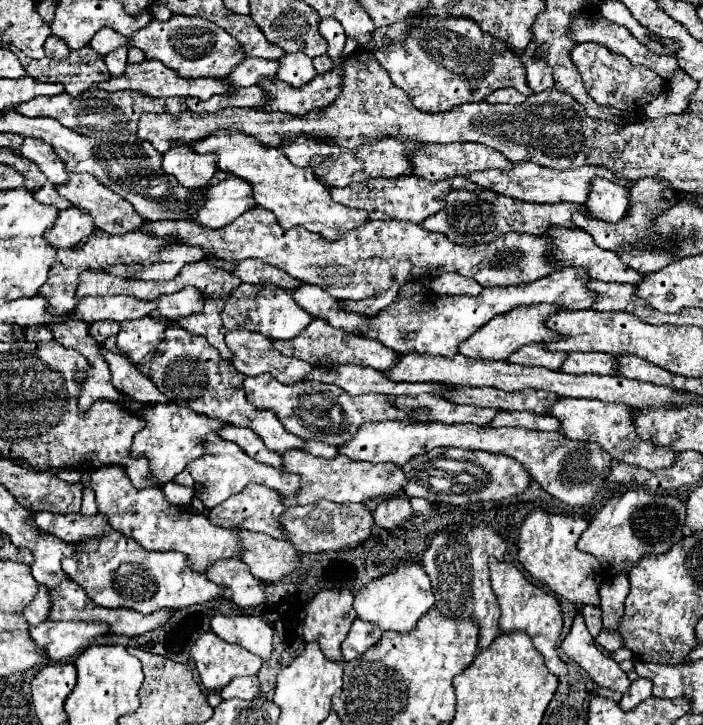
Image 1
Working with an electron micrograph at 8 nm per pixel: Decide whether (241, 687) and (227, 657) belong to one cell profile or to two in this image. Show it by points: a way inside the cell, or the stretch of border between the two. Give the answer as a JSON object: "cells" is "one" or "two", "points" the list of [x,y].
{"cells":"two","points":[[219,691],[220,689],[223,689],[225,686],[227,686],[227,684],[229,684],[229,682],[231,682],[233,678],[256,675]]}

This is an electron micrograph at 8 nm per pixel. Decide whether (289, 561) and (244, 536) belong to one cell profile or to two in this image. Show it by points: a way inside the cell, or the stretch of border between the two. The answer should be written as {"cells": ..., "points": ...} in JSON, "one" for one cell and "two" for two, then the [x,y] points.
{"cells":"one","points":[[265,558]]}

